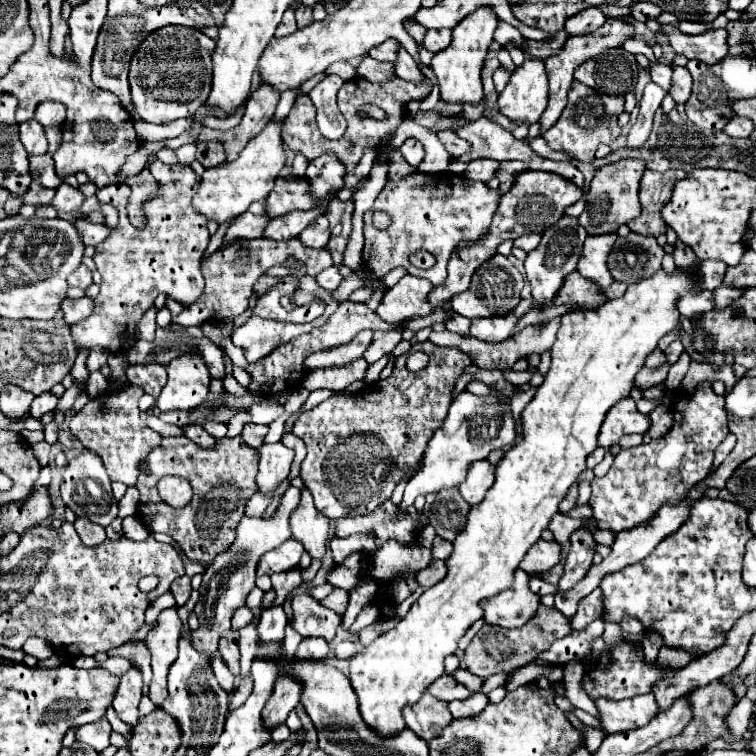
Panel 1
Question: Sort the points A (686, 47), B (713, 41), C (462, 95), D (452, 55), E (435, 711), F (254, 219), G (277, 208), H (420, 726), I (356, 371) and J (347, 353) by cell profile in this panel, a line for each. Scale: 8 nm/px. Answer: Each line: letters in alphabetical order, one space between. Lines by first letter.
A B
C D
E H
F
G
I
J

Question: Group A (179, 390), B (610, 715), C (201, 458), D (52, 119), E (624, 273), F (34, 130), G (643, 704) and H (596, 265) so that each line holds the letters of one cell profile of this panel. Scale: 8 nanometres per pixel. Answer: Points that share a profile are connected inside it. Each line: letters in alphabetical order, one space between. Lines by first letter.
A
B G
C
D
E
F
H

